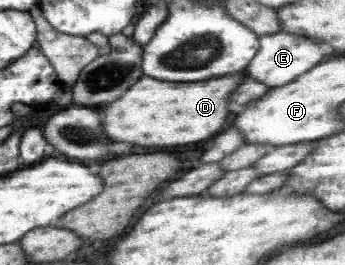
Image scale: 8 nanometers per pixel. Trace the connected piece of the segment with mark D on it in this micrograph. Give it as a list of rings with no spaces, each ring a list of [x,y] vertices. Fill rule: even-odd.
[[[244,74],[224,76],[208,82],[160,82],[142,76],[120,100],[100,108],[104,130],[112,142],[130,142],[138,146],[184,146],[218,134],[228,118],[226,98],[234,92]]]

